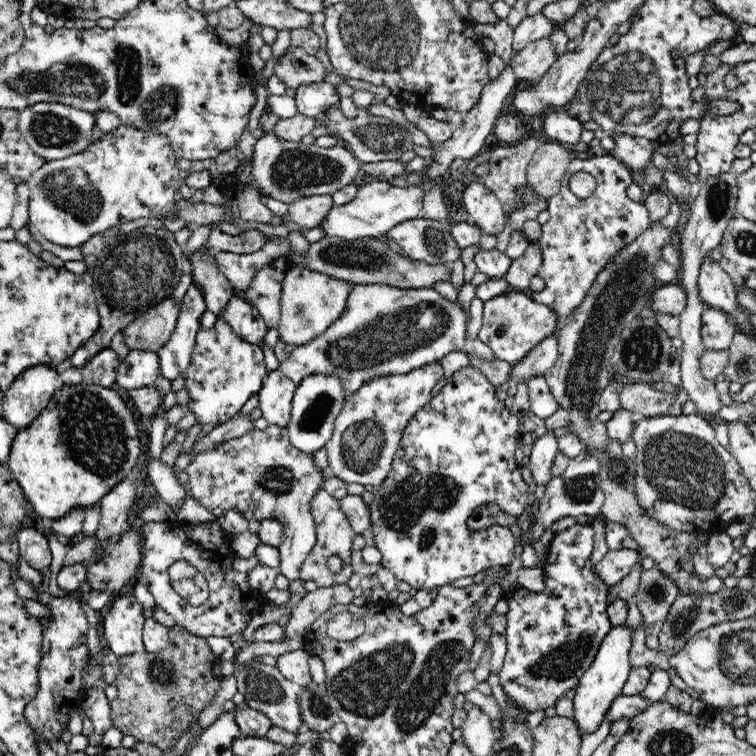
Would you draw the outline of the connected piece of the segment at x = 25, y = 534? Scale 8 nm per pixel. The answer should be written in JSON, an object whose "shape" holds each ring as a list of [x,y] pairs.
{"shape":[[[22,528],[16,538],[20,556],[24,557],[32,568],[40,571],[50,566],[52,553],[45,534],[40,534],[34,529]]]}

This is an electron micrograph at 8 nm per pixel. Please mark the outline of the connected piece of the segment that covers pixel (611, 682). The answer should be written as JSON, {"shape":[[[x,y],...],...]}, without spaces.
{"shape":[[[628,625],[613,626],[602,639],[590,668],[580,677],[573,698],[573,716],[581,736],[594,734],[598,730],[614,698],[621,695],[622,687],[632,668],[629,659],[632,634],[632,629]]]}

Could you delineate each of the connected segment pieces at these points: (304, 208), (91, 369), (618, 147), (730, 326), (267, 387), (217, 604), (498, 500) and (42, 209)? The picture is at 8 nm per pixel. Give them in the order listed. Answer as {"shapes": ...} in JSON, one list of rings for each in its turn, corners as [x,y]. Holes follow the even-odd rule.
{"shapes":[[[[331,194],[305,196],[289,204],[287,215],[303,229],[316,228],[333,206]]],[[[111,348],[101,350],[81,368],[82,382],[111,388],[116,383],[120,358]]],[[[626,133],[613,136],[615,147],[612,152],[622,163],[625,163],[638,176],[643,168],[650,166],[652,160],[652,141],[644,137]]],[[[710,308],[701,316],[701,335],[706,350],[729,350],[737,326],[728,315]]],[[[280,368],[270,371],[257,392],[259,409],[270,425],[286,427],[291,417],[291,402],[295,385]]],[[[175,519],[143,523],[142,526],[142,558],[136,581],[154,595],[156,606],[171,614],[176,624],[184,627],[188,633],[205,639],[208,636],[230,638],[243,632],[252,616],[263,610],[265,596],[250,588],[247,573],[236,572],[232,568],[236,554],[229,544],[231,534],[227,534],[217,521],[192,525]],[[177,560],[187,560],[207,579],[209,600],[203,607],[192,608],[172,589],[168,569]]],[[[472,365],[464,366],[454,376],[448,378],[446,385],[426,405],[422,406],[420,412],[414,414],[412,420],[410,420],[408,426],[404,429],[398,453],[394,455],[390,473],[388,473],[386,481],[380,487],[375,488],[374,493],[376,498],[372,502],[372,505],[369,506],[371,513],[370,528],[372,528],[375,535],[375,547],[380,550],[382,555],[381,566],[391,570],[396,580],[408,582],[410,587],[415,588],[417,591],[427,591],[435,587],[451,585],[458,578],[464,578],[464,576],[474,577],[478,572],[482,572],[492,566],[500,565],[504,567],[510,565],[511,560],[516,558],[516,538],[514,538],[514,534],[512,534],[510,528],[493,526],[480,531],[470,531],[468,529],[468,518],[470,518],[473,510],[480,506],[485,506],[487,503],[494,503],[504,510],[506,514],[516,517],[521,515],[528,506],[529,487],[523,480],[520,466],[518,466],[515,460],[516,444],[518,444],[520,437],[520,421],[510,409],[506,408],[504,401],[500,401],[496,397],[496,389],[497,387],[488,380],[488,377]]],[[[120,123],[116,130],[104,133],[82,152],[45,161],[31,174],[27,182],[30,189],[29,224],[55,245],[80,247],[95,234],[118,228],[126,222],[138,221],[139,218],[160,219],[172,211],[176,190],[183,189],[176,159],[166,135]]]]}

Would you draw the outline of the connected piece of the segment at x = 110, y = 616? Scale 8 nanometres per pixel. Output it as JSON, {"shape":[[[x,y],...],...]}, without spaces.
{"shape":[[[134,595],[116,597],[108,614],[102,619],[103,636],[118,657],[145,651],[143,626],[146,618],[142,615],[143,610]]]}

